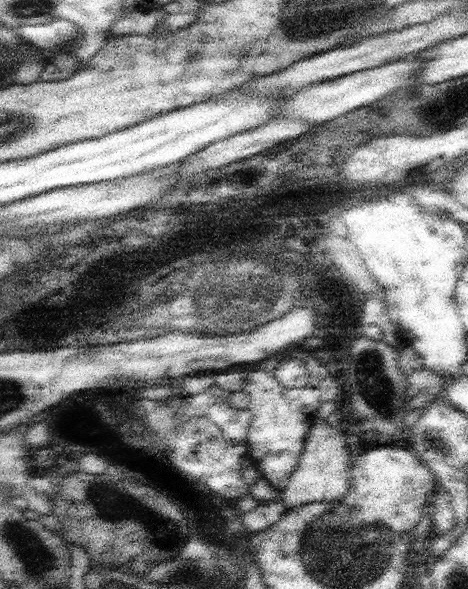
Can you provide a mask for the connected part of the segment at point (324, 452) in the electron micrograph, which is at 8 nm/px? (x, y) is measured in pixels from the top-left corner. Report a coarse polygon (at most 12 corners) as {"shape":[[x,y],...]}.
{"shape":[[315,418],[284,490],[288,510],[336,502],[355,458],[338,426]]}

